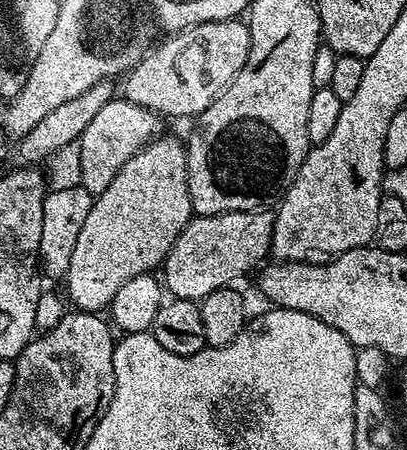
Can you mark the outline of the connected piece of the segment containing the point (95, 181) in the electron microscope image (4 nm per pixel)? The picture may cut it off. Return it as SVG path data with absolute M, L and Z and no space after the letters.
M112 98L89 122L78 139L81 146L80 185L94 196L107 190L121 166L158 135L159 120L160 117L148 108L129 103L126 98Z

